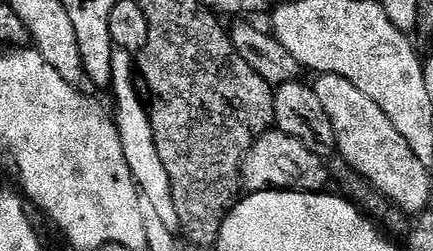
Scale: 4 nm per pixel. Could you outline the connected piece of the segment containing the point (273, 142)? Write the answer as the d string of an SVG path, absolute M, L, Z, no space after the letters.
M271 130L258 139L242 160L240 184L247 193L289 190L291 192L321 192L331 183L327 161L312 154L308 146L296 142L288 134Z

